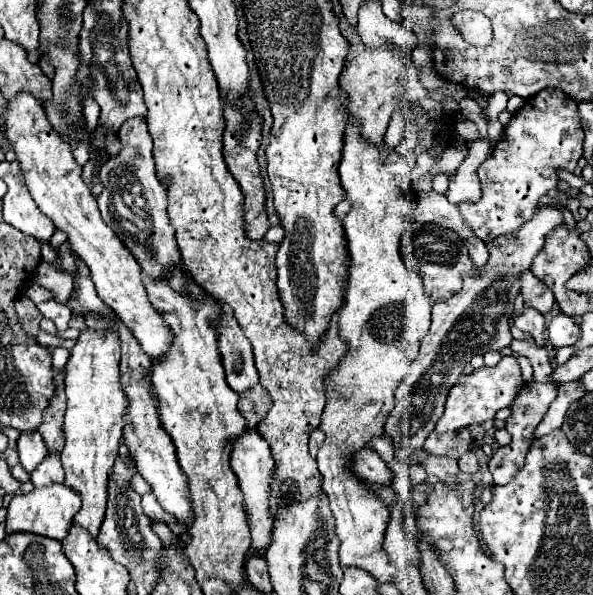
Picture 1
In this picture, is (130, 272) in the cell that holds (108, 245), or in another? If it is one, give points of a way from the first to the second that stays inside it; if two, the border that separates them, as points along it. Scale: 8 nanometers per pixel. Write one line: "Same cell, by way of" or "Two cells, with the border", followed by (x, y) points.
Same cell, by way of (121, 268)

